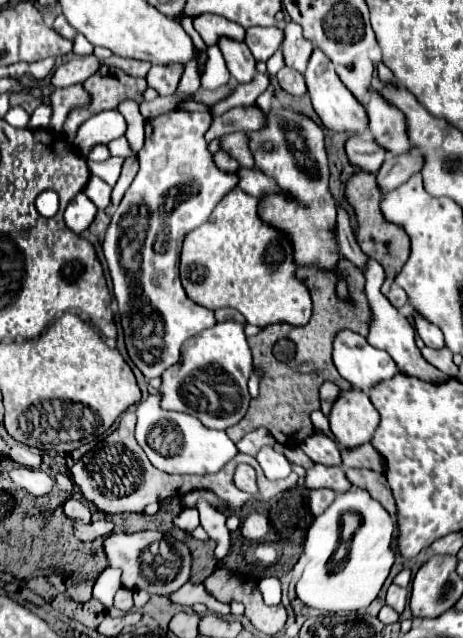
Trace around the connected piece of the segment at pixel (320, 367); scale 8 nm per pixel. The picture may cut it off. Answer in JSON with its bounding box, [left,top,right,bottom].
[227,261,371,445]

